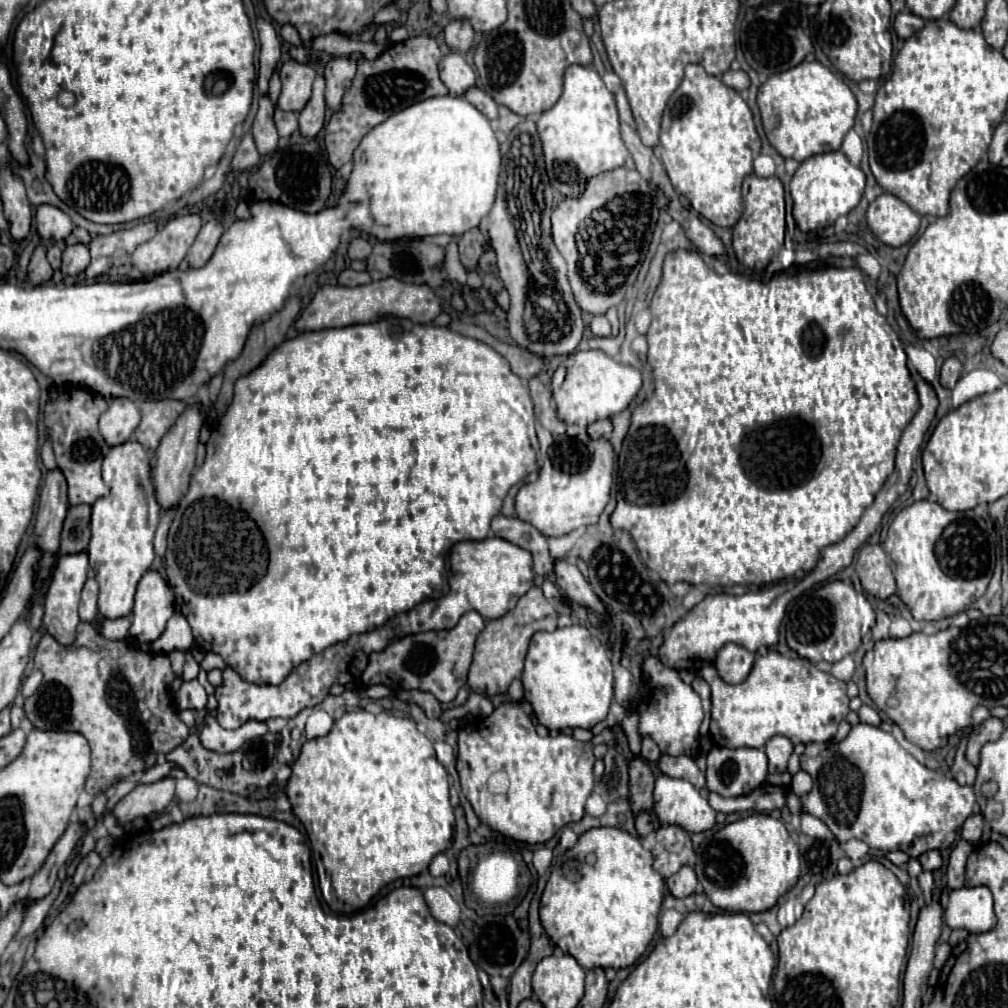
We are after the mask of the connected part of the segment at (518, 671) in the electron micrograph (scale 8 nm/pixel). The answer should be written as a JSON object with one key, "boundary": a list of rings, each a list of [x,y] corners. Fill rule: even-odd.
{"boundary":[[[536,585],[530,587],[530,591],[522,599],[518,599],[518,603],[512,611],[508,611],[506,615],[502,615],[498,619],[488,621],[486,627],[482,629],[482,633],[478,635],[474,661],[472,661],[472,667],[468,673],[470,689],[476,693],[486,693],[490,697],[504,693],[508,689],[508,685],[512,683],[512,679],[522,675],[530,637],[536,631],[554,631],[556,621],[558,621],[558,613],[556,613],[552,601],[548,601],[542,595],[540,587],[536,587]],[[482,657],[484,657],[484,663],[482,663]]]}

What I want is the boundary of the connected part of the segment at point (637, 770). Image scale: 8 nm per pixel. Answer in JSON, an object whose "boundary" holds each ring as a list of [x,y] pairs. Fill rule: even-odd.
{"boundary":[[[632,757],[628,759],[628,775],[630,775],[630,807],[634,817],[652,811],[654,801],[652,801],[652,789],[654,789],[654,773],[650,765],[642,757]]]}

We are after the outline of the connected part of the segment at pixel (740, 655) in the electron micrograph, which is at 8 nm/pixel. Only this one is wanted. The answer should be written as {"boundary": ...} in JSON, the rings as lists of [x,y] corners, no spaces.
{"boundary":[[[726,643],[726,647],[718,651],[718,657],[714,661],[718,675],[726,683],[742,683],[748,677],[752,663],[754,663],[754,653],[746,651],[736,643]]]}

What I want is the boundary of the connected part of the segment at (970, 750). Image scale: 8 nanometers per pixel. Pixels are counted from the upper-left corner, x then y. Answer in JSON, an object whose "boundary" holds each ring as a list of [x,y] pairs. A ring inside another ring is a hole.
{"boundary":[[[992,717],[992,719],[984,721],[982,725],[974,727],[970,737],[968,737],[968,745],[966,745],[966,759],[974,767],[978,767],[982,745],[988,743],[988,741],[996,741],[1002,735],[1002,731],[1004,731],[1004,723],[1000,719],[996,719],[996,717]]]}

